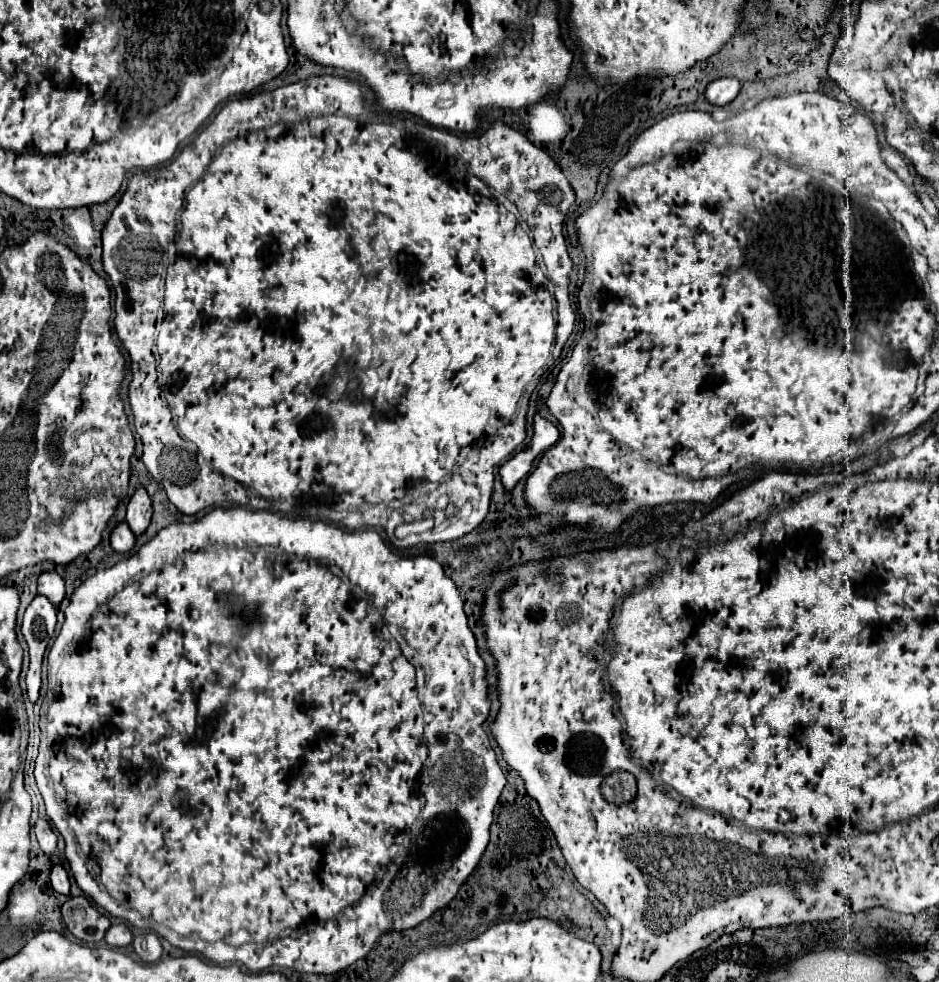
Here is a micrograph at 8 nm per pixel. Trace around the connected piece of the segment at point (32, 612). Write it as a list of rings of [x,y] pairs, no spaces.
[[[36,595],[32,603],[28,605],[24,613],[24,621],[22,621],[22,635],[28,643],[28,653],[30,653],[26,687],[28,687],[28,697],[32,703],[36,703],[40,695],[42,659],[48,647],[48,641],[54,635],[54,627],[56,627],[56,607],[44,595]]]

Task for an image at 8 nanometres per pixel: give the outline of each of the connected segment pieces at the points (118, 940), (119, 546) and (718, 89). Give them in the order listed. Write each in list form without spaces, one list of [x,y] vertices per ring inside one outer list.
[[[118,923],[118,925],[112,925],[106,931],[106,937],[104,939],[112,947],[126,947],[126,945],[132,943],[132,933],[130,933],[130,929],[124,923]]]
[[[122,521],[122,523],[118,523],[118,525],[112,529],[110,541],[112,541],[114,551],[118,551],[118,553],[128,553],[128,551],[134,547],[136,535],[134,535],[132,529],[128,527],[128,523]]]
[[[722,77],[722,79],[716,79],[712,81],[706,91],[704,91],[704,97],[712,103],[712,105],[728,105],[730,101],[736,99],[740,91],[740,81],[734,79],[734,77]]]

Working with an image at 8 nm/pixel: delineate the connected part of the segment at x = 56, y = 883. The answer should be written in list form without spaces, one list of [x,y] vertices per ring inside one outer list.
[[[54,863],[52,865],[52,887],[62,893],[62,895],[68,895],[70,893],[70,877],[68,877],[68,871],[60,865],[60,863]]]

